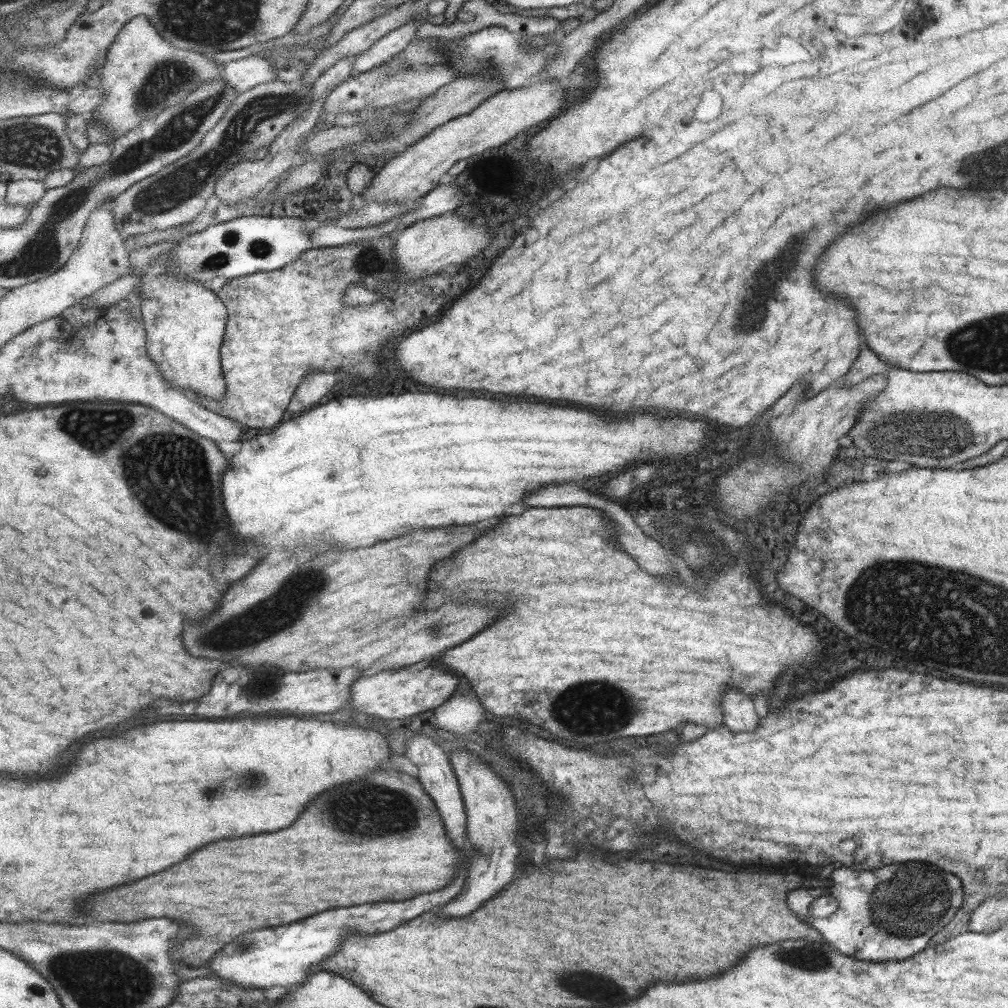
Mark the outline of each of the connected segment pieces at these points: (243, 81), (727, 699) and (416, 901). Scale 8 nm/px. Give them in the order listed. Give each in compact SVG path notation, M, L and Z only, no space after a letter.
M250 55L226 64L223 68L223 76L241 94L246 90L252 90L258 84L274 82L276 71L263 56Z
M728 692L724 696L722 712L726 728L734 728L734 732L752 732L760 722L752 700L740 692Z
M462 866L458 880L450 884L448 888L442 888L438 892L422 894L412 900L404 902L382 902L382 904L362 904L352 908L334 908L320 912L316 916L310 916L306 920L286 924L280 928L262 928L260 932L244 932L242 936L226 944L224 948L210 960L206 967L212 969L215 977L220 977L230 983L240 986L256 986L256 988L272 988L272 986L292 986L302 984L314 970L314 966L332 956L338 950L340 942L350 932L362 932L362 936L374 934L374 932L388 932L400 926L402 922L408 922L422 912L428 912L440 904L446 904L454 896L458 896L466 884L466 866Z

